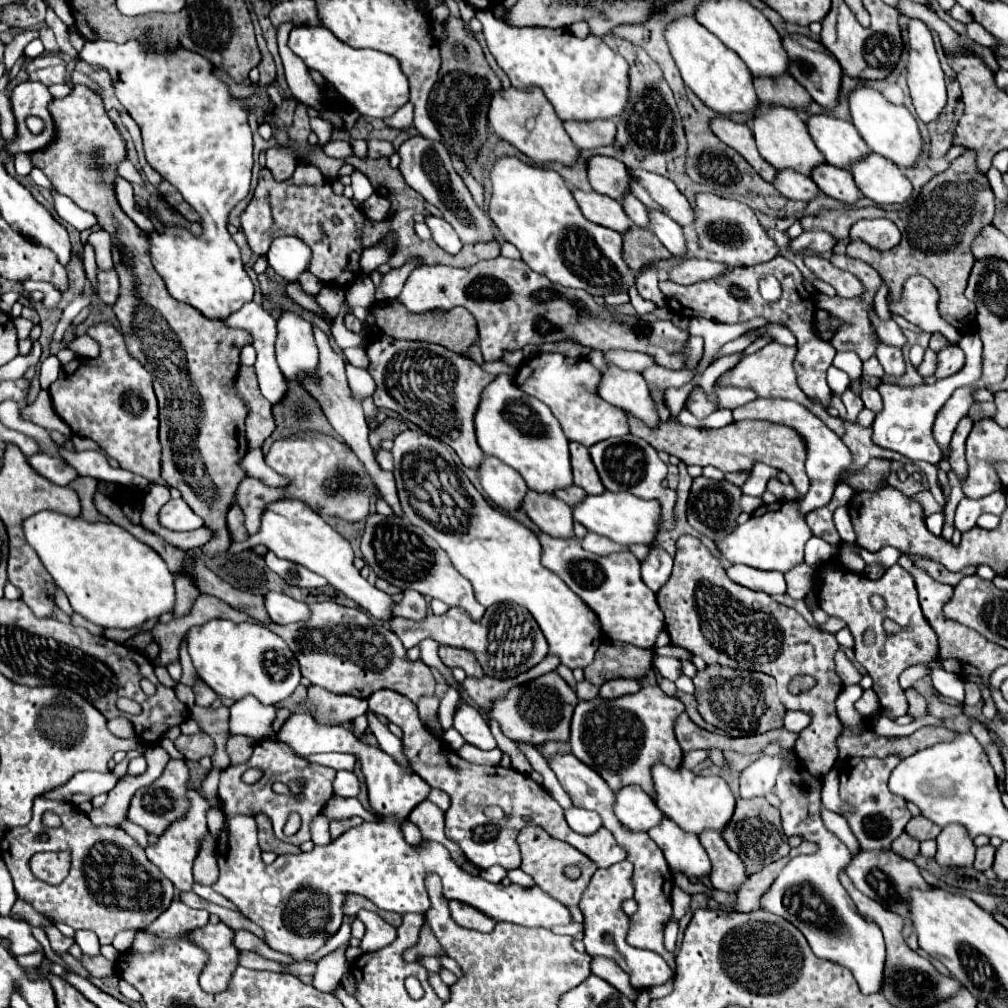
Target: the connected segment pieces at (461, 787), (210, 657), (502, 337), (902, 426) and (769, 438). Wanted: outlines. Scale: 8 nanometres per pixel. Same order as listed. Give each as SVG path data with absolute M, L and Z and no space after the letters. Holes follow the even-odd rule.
M377 690L367 700L369 700L369 710L385 716L389 722L397 724L403 730L403 754L407 756L411 768L431 788L439 788L449 794L451 808L445 812L445 836L449 840L457 842L461 846L463 854L467 856L467 860L473 862L475 866L479 866L481 870L487 870L495 864L503 866L505 870L519 868L521 858L519 858L517 834L525 826L523 818L527 814L531 818L531 824L541 826L543 830L547 830L549 836L565 840L579 852L585 852L585 856L589 856L599 868L613 866L627 858L625 848L621 848L617 844L617 840L605 826L601 826L601 830L597 830L589 836L573 832L563 818L561 806L547 794L547 790L543 786L533 782L529 778L529 774L521 774L513 768L503 768L503 766L469 764L463 758L459 758L457 752L449 750L447 746L441 746L439 738L433 736L423 726L423 722L419 720L417 706L409 698L397 694L395 690ZM485 806L501 806L509 818L489 820L483 814Z
M211 620L203 626L193 626L187 636L187 650L189 656L193 660L193 666L197 668L199 676L203 678L203 682L219 696L219 698L231 698L231 700L239 700L245 694L253 694L259 702L263 704L279 704L281 700L285 700L287 696L293 694L293 690L299 686L301 680L301 672L299 672L299 664L293 658L293 652L289 650L289 646L285 646L283 638L279 638L277 634L269 632L263 626L257 624L235 624L231 620ZM271 650L271 664L265 664L265 654Z
M497 256L493 260L481 260L469 268L451 268L451 266L421 266L411 272L411 276L405 282L403 292L399 294L399 300L411 310L411 312L425 312L433 308L451 310L455 306L467 308L473 318L477 320L479 328L479 348L485 362L501 360L505 352L521 350L527 344L547 344L547 342L559 342L559 340L573 340L581 346L591 346L599 350L637 350L649 354L659 366L669 370L685 370L685 342L689 340L689 334L681 328L677 328L673 322L643 322L635 316L621 314L615 310L607 310L603 304L595 302L591 294L585 290L565 288L549 282L549 278L533 272L523 260L509 260L503 256ZM543 292L551 292L549 298L543 298Z
M965 334L959 344L963 344L965 366L959 372L955 372L953 376L941 378L935 384L899 386L899 384L883 382L883 380L877 384L877 390L883 398L883 410L877 414L877 418L873 422L873 442L877 446L899 452L899 454L907 456L909 460L927 460L929 464L939 463L941 448L937 446L937 442L933 438L933 422L935 422L941 406L945 406L945 402L951 398L953 390L957 390L959 386L965 386L965 384L973 386L981 376L981 352L983 352L981 338L977 334Z
M627 414L629 418L629 432L633 432L633 436L639 436L643 440L647 440L657 452L667 452L669 456L677 456L681 462L685 464L697 464L697 466L715 466L721 472L749 472L753 470L753 466L757 462L763 462L767 466L773 466L785 474L789 474L791 484L797 488L797 492L803 496L809 490L809 478L805 474L805 444L799 438L799 434L787 426L777 426L771 422L763 422L763 420L741 420L741 422L733 422L729 426L723 428L693 428L693 426L683 426L677 418L669 418L665 422L659 422L657 428L649 428L645 426L645 422L639 422L639 418L633 418L631 414Z

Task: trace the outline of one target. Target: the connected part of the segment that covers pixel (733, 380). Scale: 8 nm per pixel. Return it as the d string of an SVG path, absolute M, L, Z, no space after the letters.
M771 342L771 344L767 344L763 350L745 356L731 372L727 372L727 376L721 378L721 380L723 380L721 384L733 384L733 386L737 386L737 388L753 386L753 390L757 390L757 396L759 396L759 398L789 398L789 400L797 400L799 404L803 404L803 406L807 406L809 410L813 410L833 432L837 432L837 436L843 438L843 434L845 434L845 422L843 422L841 418L831 418L831 416L827 414L827 410L823 410L823 408L811 404L809 398L807 398L807 396L803 394L803 390L799 388L797 376L793 368L795 352L797 352L795 346L793 346L793 348L787 348L787 346L783 346L783 344Z

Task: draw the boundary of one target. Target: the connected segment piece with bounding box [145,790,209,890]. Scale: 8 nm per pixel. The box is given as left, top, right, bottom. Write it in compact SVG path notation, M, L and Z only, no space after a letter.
M187 790L187 800L189 800L189 814L185 814L185 818L179 818L179 822L169 824L169 828L165 830L165 834L161 834L157 838L155 844L147 846L147 858L175 884L175 888L179 890L191 890L193 886L193 860L199 852L201 840L207 834L207 820L205 820L205 812L209 808L209 804L195 792L195 790Z

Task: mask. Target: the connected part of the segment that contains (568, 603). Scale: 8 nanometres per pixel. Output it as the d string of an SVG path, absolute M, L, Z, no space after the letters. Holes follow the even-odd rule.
M407 429L393 440L391 454L395 460L393 474L397 480L399 500L401 500L405 518L411 524L421 526L431 538L437 540L437 544L447 552L453 566L473 584L477 600L483 606L491 606L497 602L515 602L519 606L525 606L531 612L531 616L537 620L537 624L541 626L541 630L549 642L549 654L557 654L561 658L561 664L565 664L569 668L585 668L587 664L591 664L593 656L603 640L603 634L595 628L597 616L593 610L589 610L589 606L585 606L585 602L581 602L581 598L577 598L577 594L573 594L573 590L569 590L565 586L565 582L557 574L553 574L541 566L541 544L539 544L537 536L527 526L523 526L521 522L511 518L507 512L499 512L493 506L489 506L487 500L457 468L452 459L451 449L441 440L429 436L420 429ZM421 446L435 451L436 454L451 463L448 465L454 466L453 470L457 473L467 496L473 498L469 526L465 526L465 530L461 530L461 534L441 534L441 528L437 528L417 513L413 513L413 510L409 510L409 494L403 488L403 480L401 480L401 458L405 454L418 451Z

